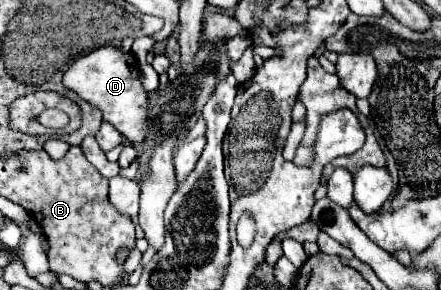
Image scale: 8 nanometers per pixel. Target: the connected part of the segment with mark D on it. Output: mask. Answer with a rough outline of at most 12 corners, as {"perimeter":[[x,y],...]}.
{"perimeter":[[99,47],[63,85],[129,143],[149,135],[149,93],[131,53]]}

